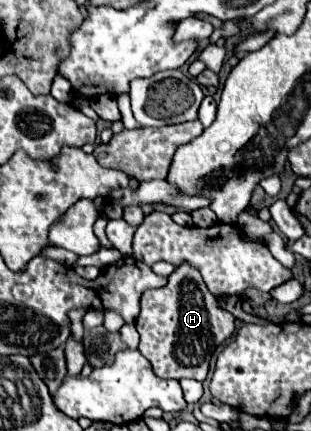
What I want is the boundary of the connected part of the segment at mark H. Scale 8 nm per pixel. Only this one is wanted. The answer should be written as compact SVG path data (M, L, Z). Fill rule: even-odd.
M182 263L172 271L166 287L144 291L136 329L140 333L138 349L150 361L156 375L164 379L190 377L204 381L214 349L234 333L234 317L218 307L216 297L204 285L200 271Z

